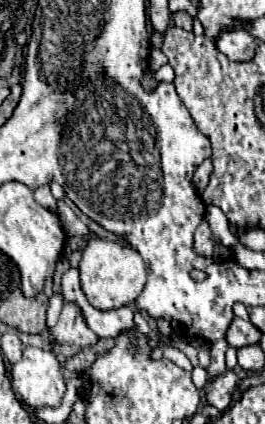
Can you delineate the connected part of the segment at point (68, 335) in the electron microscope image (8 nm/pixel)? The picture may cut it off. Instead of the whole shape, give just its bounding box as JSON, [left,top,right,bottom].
[53,301,99,347]

